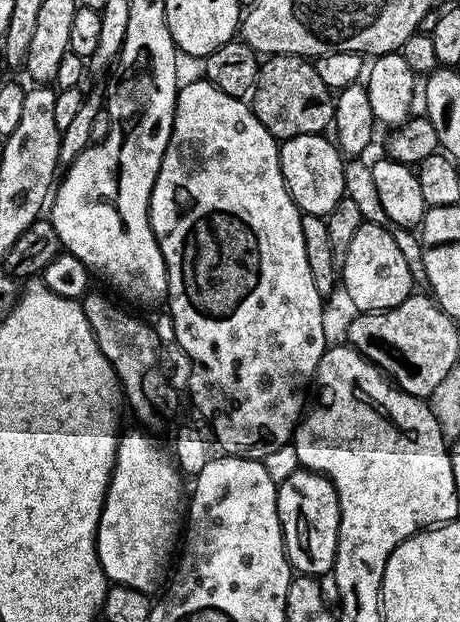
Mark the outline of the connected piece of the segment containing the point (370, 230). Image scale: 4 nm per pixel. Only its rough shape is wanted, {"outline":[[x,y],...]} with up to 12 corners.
{"outline":[[361,222],[342,260],[342,290],[360,312],[414,290],[393,231]]}

